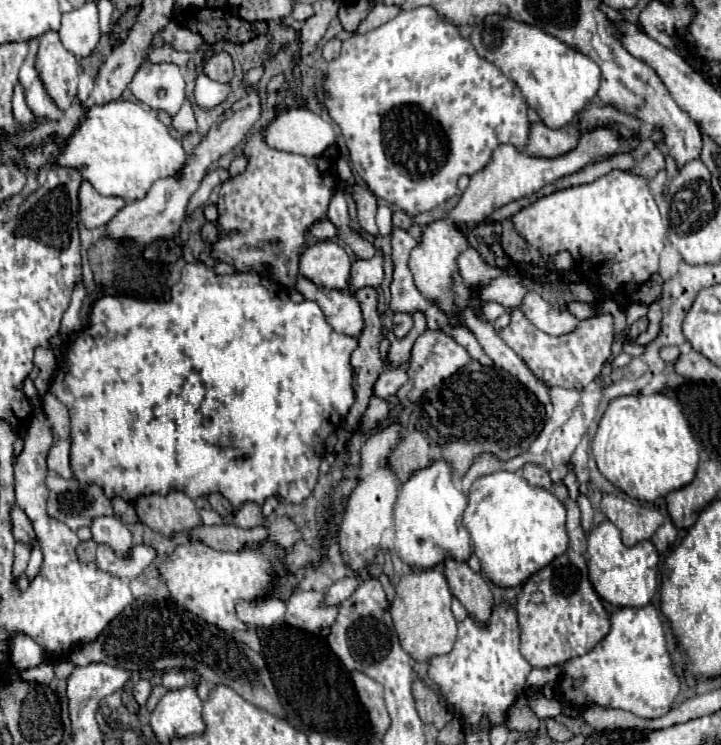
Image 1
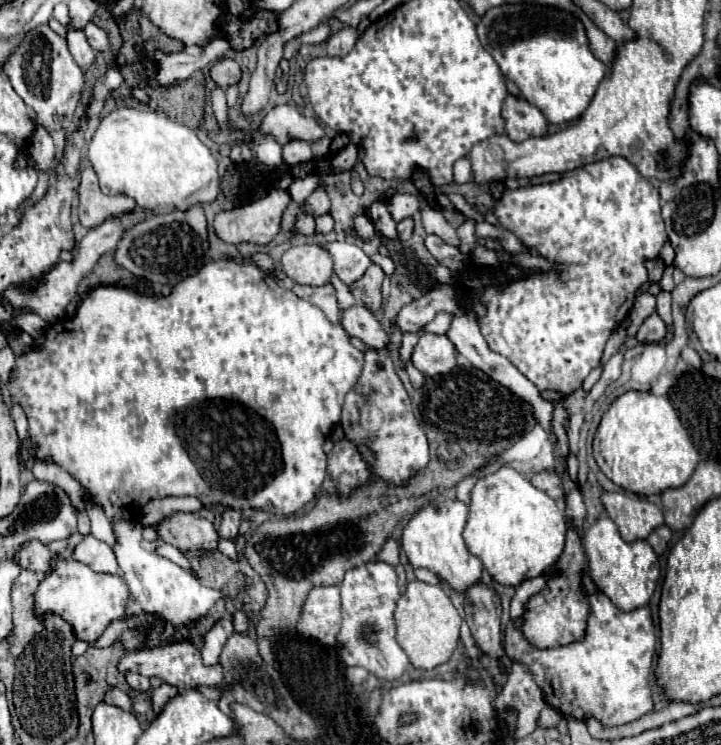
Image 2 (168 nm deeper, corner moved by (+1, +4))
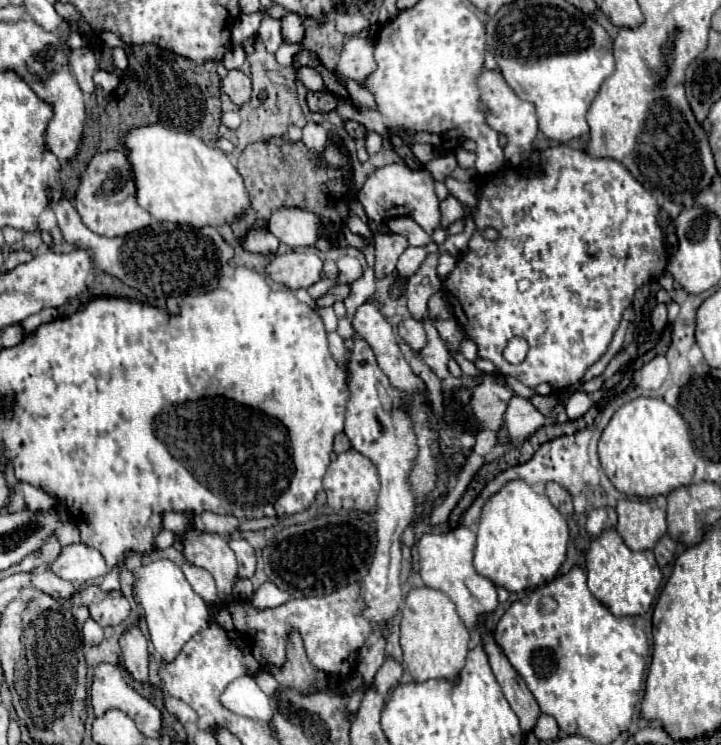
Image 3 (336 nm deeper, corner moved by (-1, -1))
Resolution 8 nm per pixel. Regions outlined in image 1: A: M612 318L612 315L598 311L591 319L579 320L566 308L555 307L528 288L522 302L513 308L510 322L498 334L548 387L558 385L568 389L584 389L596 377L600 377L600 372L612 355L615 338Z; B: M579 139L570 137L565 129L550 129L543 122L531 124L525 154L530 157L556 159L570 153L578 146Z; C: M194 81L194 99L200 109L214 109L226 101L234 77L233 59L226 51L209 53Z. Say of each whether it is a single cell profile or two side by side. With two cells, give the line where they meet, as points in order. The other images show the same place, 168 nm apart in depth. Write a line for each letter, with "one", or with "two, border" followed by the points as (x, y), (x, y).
A: two, border (517, 307), (537, 328), (551, 335), (568, 334), (576, 327), (579, 320)
B: one
C: two, border (200, 71), (214, 80), (229, 83)

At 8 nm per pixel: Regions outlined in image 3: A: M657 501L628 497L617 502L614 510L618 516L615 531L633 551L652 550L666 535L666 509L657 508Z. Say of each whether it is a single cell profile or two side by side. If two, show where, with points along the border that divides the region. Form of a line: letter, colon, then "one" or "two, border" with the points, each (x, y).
A: one

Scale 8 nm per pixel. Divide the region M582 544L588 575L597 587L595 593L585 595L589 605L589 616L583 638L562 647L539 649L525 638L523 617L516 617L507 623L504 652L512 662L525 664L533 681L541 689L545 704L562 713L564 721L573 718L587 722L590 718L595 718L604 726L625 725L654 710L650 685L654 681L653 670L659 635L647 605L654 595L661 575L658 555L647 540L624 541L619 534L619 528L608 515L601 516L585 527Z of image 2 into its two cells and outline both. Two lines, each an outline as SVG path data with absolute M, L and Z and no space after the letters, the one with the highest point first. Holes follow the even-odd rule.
M604 515L585 527L582 544L588 575L593 579L598 591L605 593L622 611L633 611L649 604L661 569L658 555L647 540L624 541L615 522L608 515Z
M598 590L595 593L586 593L585 598L589 605L589 616L581 640L562 647L539 649L525 638L523 617L516 617L507 623L504 652L512 662L525 664L533 681L541 689L545 704L562 713L564 721L573 718L587 722L590 718L595 718L604 726L625 725L654 710L650 685L654 681L653 670L659 645L658 631L653 625L654 619L647 606L633 611L622 611L605 593Z

